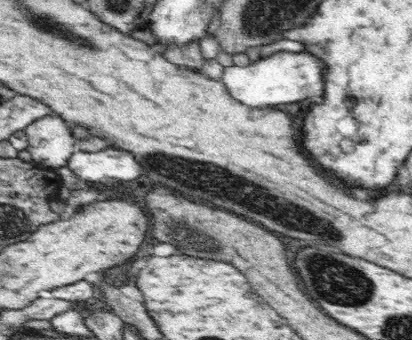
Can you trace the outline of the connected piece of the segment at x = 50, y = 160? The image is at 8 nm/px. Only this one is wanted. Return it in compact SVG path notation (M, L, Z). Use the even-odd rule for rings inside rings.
M48 114L28 124L24 132L28 140L25 149L40 167L66 167L70 156L77 150L78 140L74 139L70 125L62 117Z

